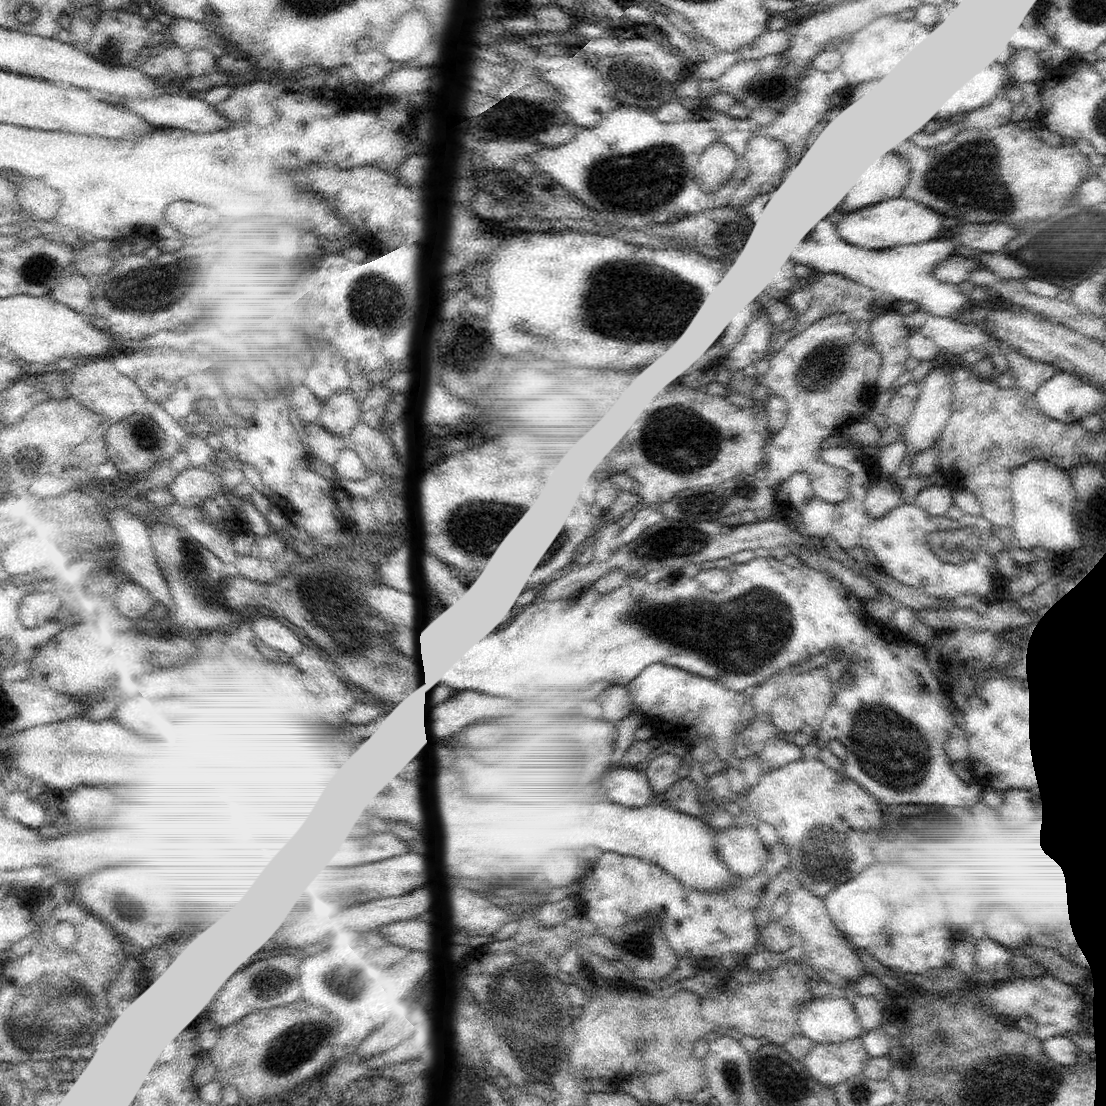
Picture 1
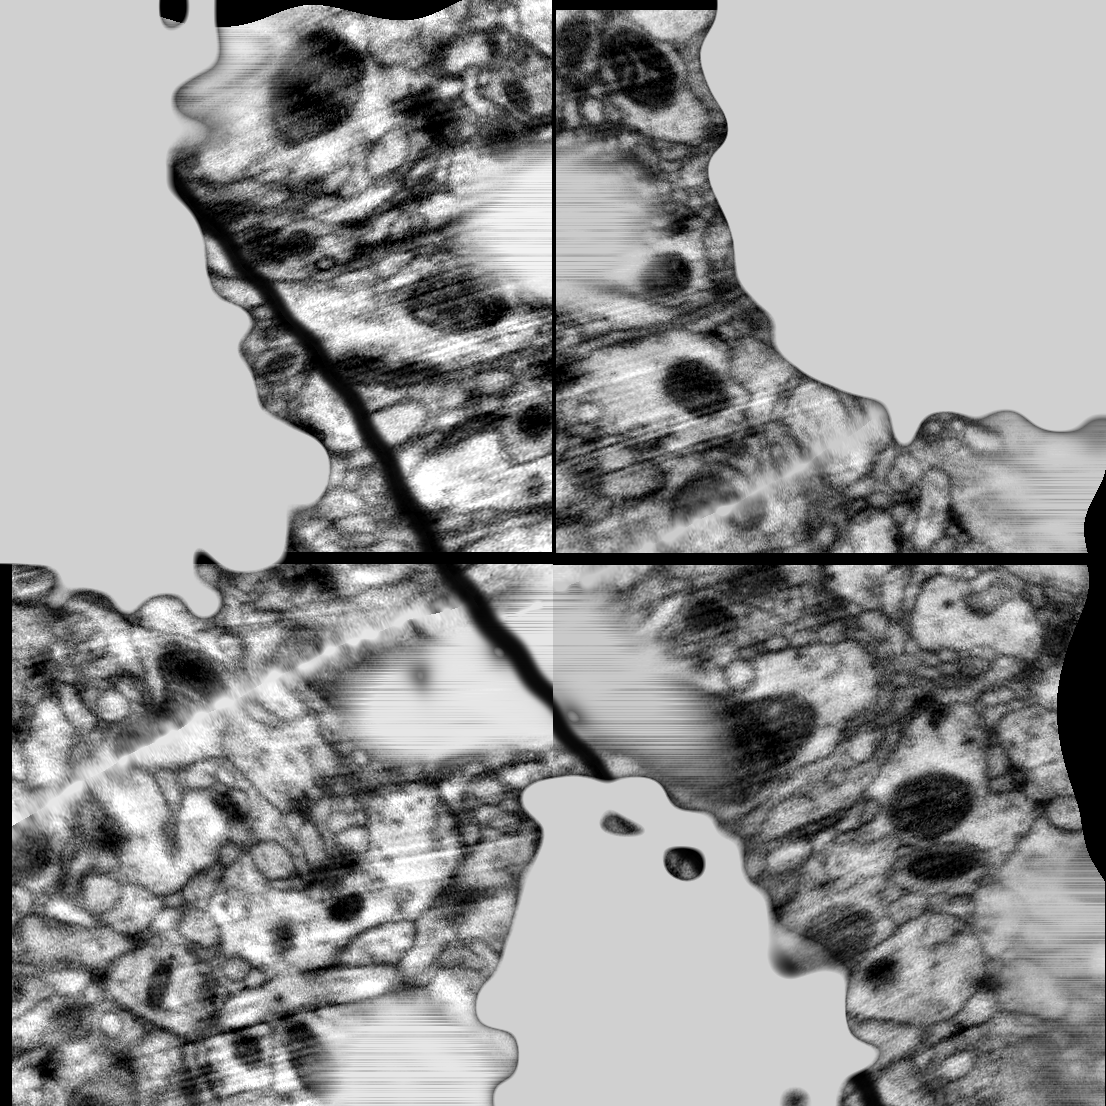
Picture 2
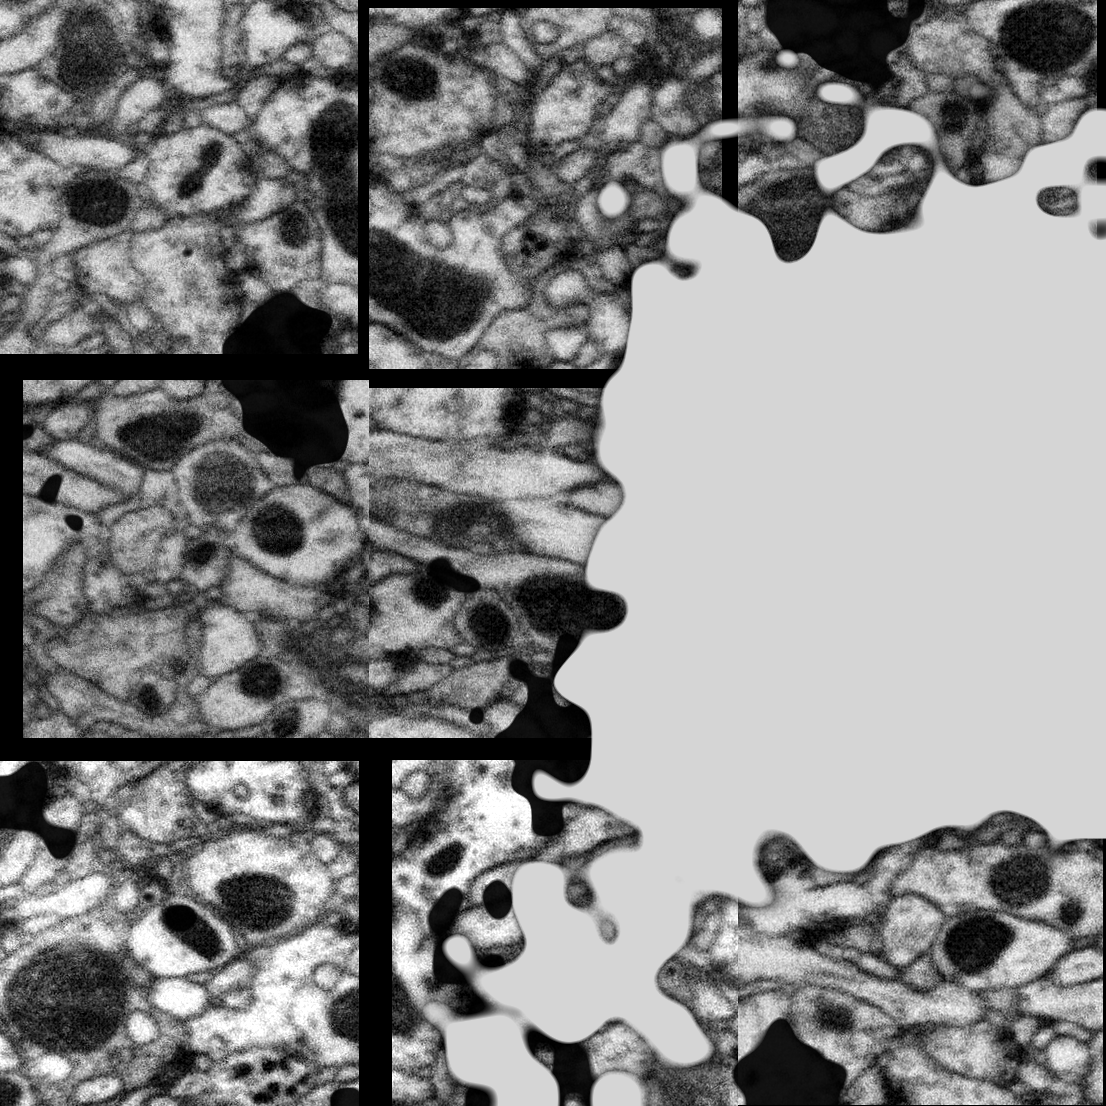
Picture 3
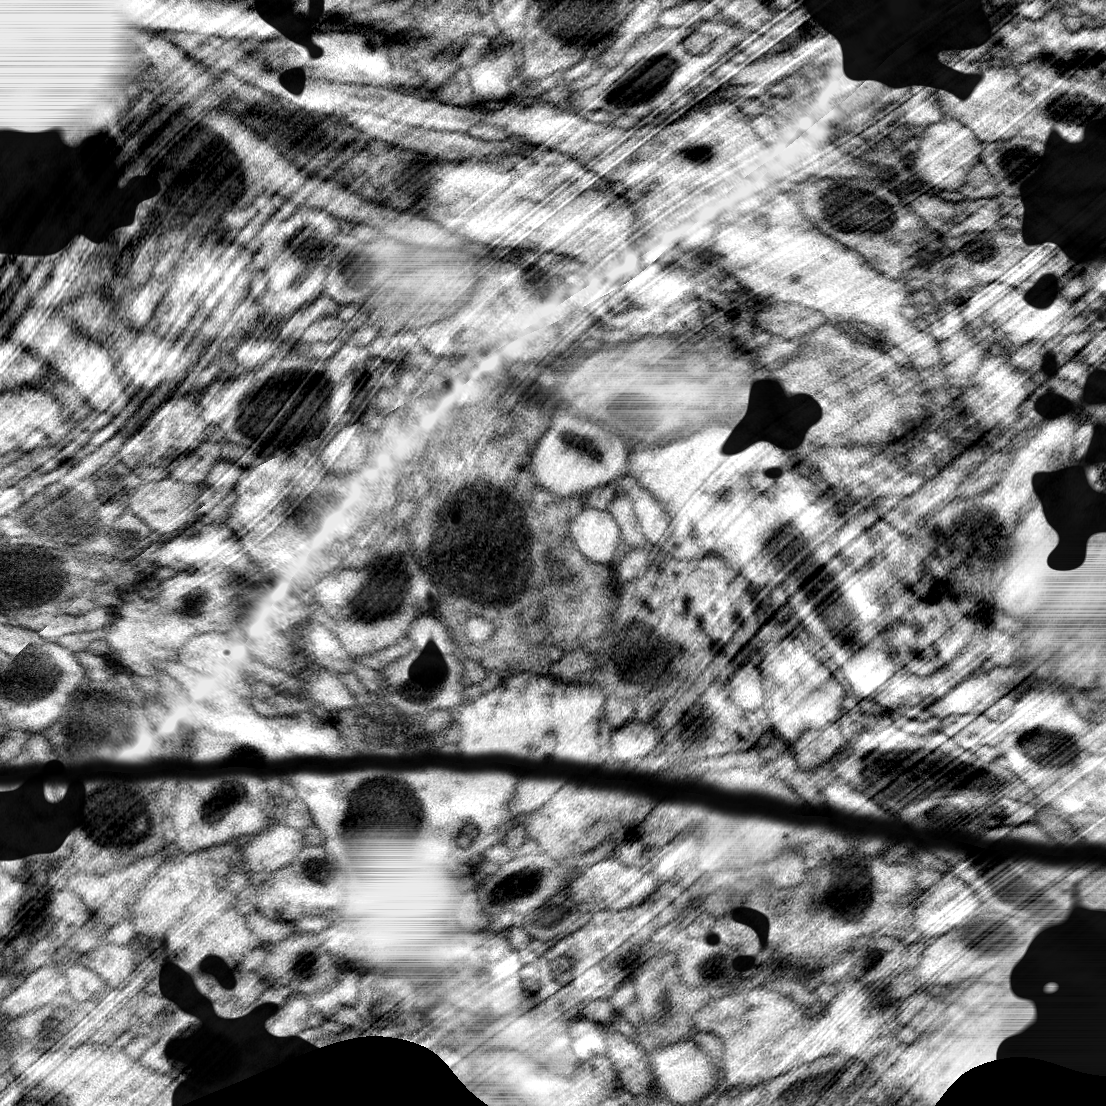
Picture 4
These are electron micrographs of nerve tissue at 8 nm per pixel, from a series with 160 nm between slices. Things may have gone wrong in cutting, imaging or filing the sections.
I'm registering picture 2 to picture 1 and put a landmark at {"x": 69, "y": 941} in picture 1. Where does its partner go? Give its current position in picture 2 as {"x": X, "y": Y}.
{"x": 116, "y": 1032}

